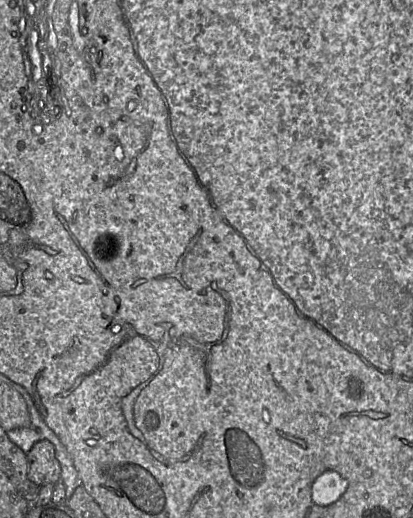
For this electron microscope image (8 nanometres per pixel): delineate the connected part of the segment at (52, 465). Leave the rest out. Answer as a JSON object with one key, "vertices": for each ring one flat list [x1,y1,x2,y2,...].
{"vertices":[[48,440,36,442,27,453,28,479,38,486,55,485,60,481,61,466,54,445]]}

